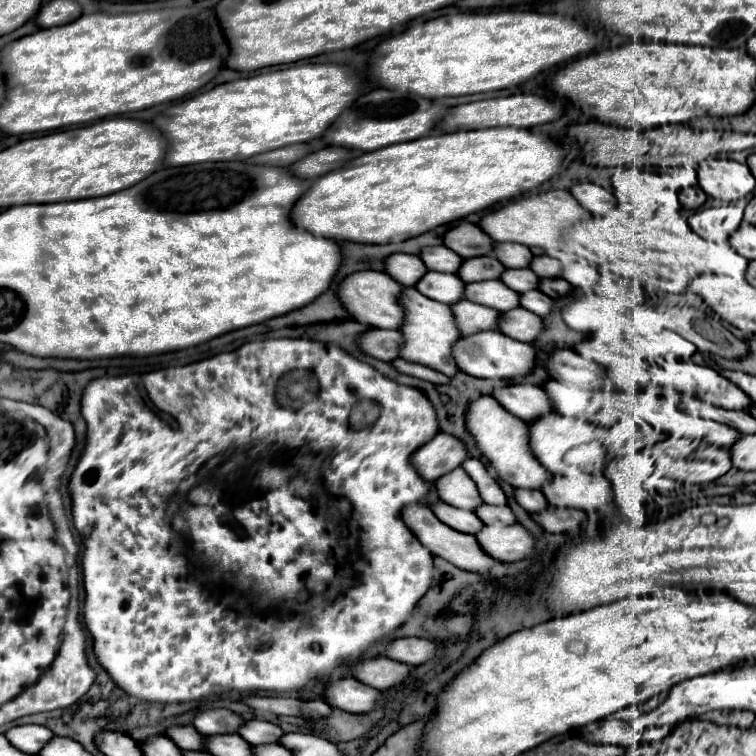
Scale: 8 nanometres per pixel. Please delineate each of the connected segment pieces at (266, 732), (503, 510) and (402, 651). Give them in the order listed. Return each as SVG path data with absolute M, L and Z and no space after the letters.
M250 720L240 728L240 736L252 744L278 744L280 738L284 736L284 730L272 722L262 722L262 720Z
M482 504L482 506L478 506L478 510L474 510L474 512L476 512L476 516L478 516L484 524L496 524L496 522L514 524L514 522L516 522L516 516L514 516L514 512L512 512L508 506Z
M398 638L398 640L392 640L384 650L384 656L390 656L392 660L398 660L410 666L424 664L432 660L434 654L436 654L436 644L426 638Z

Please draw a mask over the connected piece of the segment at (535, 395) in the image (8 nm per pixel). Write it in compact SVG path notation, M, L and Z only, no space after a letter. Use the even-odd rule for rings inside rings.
M510 384L492 394L508 412L516 414L524 422L532 422L544 414L554 412L548 394L540 386Z

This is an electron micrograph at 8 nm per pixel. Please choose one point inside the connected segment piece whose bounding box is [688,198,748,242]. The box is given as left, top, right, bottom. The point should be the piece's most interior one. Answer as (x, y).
(717, 224)

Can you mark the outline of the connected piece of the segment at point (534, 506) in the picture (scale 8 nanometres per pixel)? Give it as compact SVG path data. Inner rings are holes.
M516 490L516 502L530 514L538 514L542 510L548 508L548 500L544 498L542 494L542 500L540 500L540 490Z

